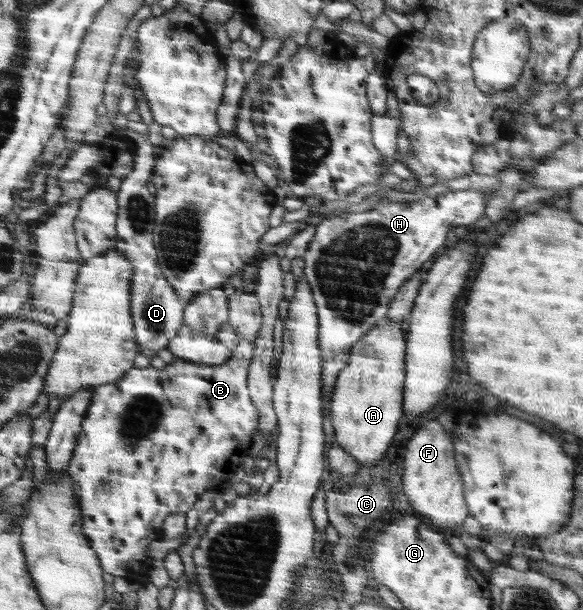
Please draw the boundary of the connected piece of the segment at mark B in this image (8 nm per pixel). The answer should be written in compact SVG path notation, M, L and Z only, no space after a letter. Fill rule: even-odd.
M241 340L241 343L232 350L233 355L229 357L230 361L223 365L198 365L174 357L172 363L166 365L162 371L154 369L152 366L142 369L135 367L130 369L118 382L106 383L94 389L93 399L84 416L81 433L76 448L74 448L67 475L73 481L73 492L77 497L77 501L79 501L79 508L84 517L85 538L96 550L97 556L100 557L101 568L106 573L111 573L116 577L124 577L128 581L140 582L140 577L147 575L147 571L150 569L146 549L148 549L148 545L152 541L160 539L158 533L162 531L164 519L168 515L172 515L172 513L186 513L202 497L204 491L214 490L214 487L218 487L220 483L228 482L228 479L232 479L230 475L235 475L238 467L242 465L242 459L244 459L248 447L252 445L252 431L256 429L256 425L259 425L259 413L256 413L257 406L254 401L250 401L251 394L248 388L250 362L252 362L253 355L255 355L254 341Z

